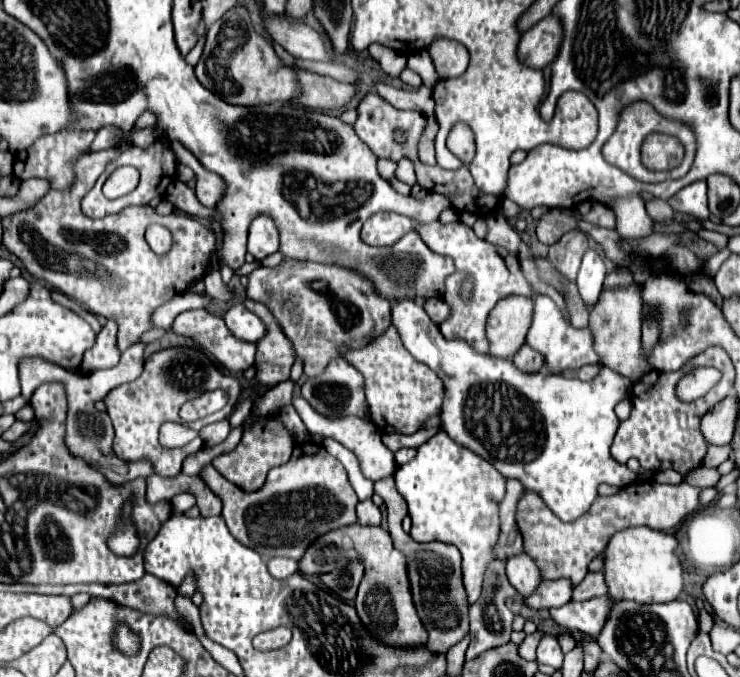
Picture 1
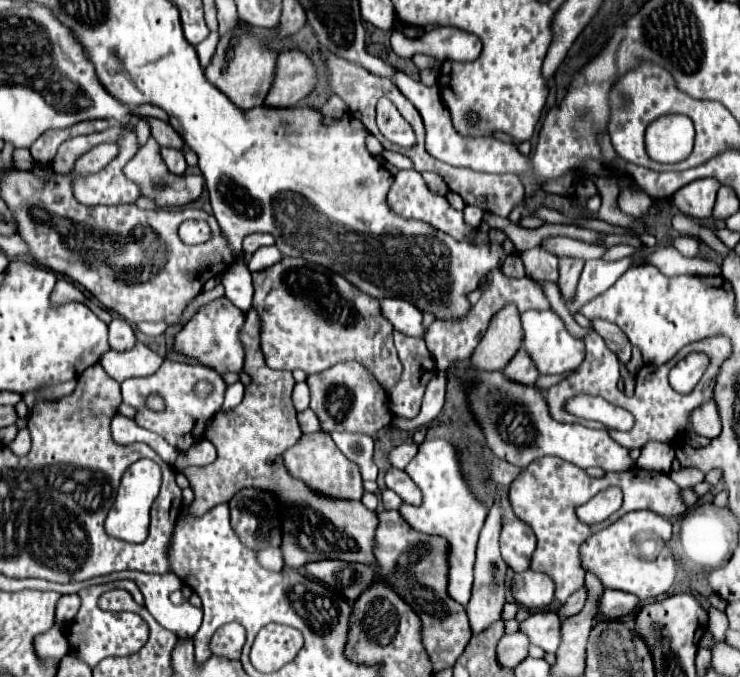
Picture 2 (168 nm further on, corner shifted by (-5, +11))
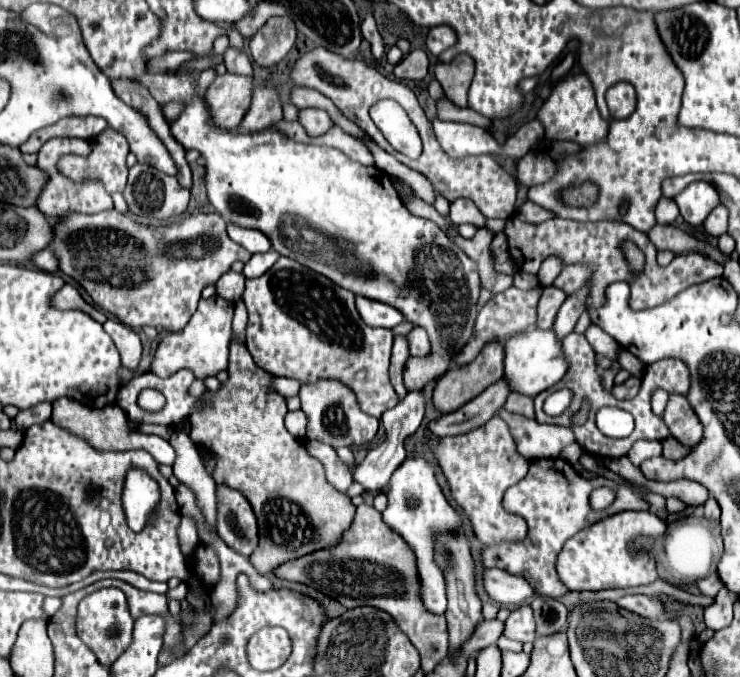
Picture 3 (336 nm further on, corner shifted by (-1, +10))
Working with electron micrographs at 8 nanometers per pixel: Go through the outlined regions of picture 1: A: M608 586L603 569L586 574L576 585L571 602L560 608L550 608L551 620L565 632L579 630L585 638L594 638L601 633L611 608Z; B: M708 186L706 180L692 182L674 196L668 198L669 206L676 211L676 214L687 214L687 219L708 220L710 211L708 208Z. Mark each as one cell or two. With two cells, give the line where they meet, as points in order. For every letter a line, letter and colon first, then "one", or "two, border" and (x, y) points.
A: two, border (607, 595), (589, 598), (572, 601)
B: one

